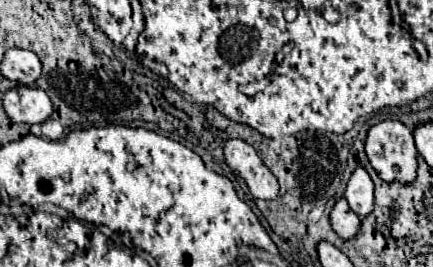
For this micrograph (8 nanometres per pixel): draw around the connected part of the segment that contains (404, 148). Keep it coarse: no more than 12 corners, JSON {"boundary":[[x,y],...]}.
{"boundary":[[401,121],[373,125],[365,141],[385,181],[413,183],[417,147]]}

